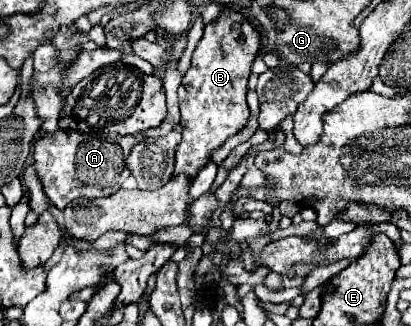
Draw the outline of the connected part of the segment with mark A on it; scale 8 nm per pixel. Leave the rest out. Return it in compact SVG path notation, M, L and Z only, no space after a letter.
M68 130L38 138L38 142L34 144L34 166L48 200L62 210L76 198L102 198L118 192L122 182L130 176L126 160L136 142L138 136L120 136L102 130L88 134Z

